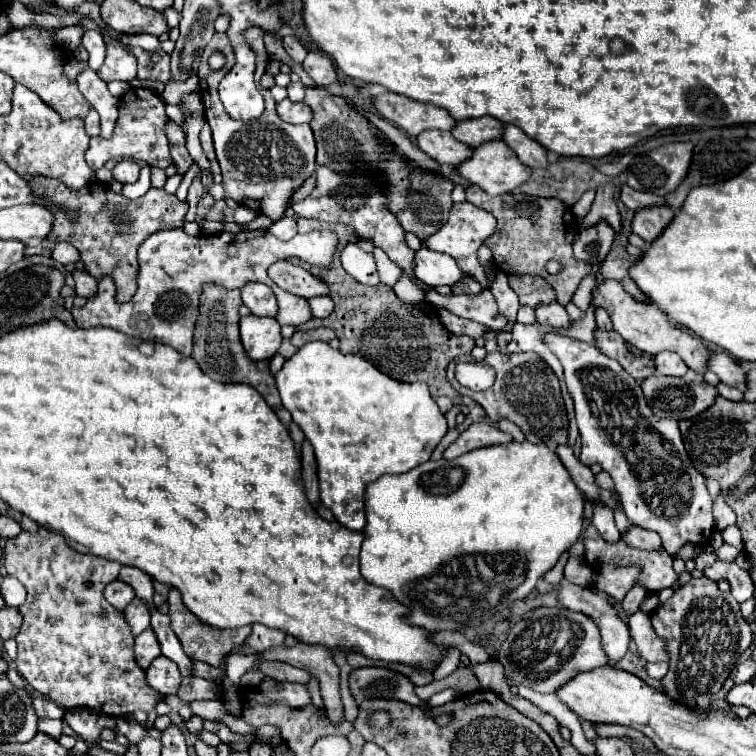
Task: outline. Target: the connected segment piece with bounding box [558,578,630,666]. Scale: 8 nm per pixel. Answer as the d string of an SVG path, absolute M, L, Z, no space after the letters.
M566 578L558 586L558 600L564 608L572 612L582 612L590 616L602 634L602 650L608 656L608 666L616 666L628 652L628 626L622 616L608 602L608 596L596 586L576 586Z

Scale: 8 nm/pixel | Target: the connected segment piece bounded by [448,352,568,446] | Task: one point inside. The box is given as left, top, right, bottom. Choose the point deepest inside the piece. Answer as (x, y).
(526, 392)

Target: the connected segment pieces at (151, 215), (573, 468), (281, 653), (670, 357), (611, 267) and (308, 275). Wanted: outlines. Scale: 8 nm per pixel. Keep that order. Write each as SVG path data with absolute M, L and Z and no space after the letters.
M34 176L28 184L36 200L44 198L44 202L52 204L48 210L54 214L54 226L48 238L70 242L80 252L84 268L94 278L110 274L116 280L118 302L126 302L134 296L138 280L138 246L158 230L182 228L188 212L188 204L178 202L178 198L170 196L164 188L150 188L142 198L130 200L124 194L112 192L110 186L102 182L90 182L90 186L82 190L70 190L54 178Z
M558 446L556 454L560 458L560 462L564 464L564 468L568 470L572 482L578 486L578 490L582 490L588 498L592 498L594 502L598 502L598 486L594 482L594 474L590 472L588 466L584 466L574 454L570 446Z
M298 642L296 646L288 648L282 644L270 650L264 650L258 656L260 660L280 660L296 668L304 668L308 674L316 676L320 682L320 692L322 692L330 722L338 724L344 720L344 710L340 702L340 692L338 692L338 666L334 664L332 654L330 650L326 650L326 646L310 646L310 644Z
M660 352L658 356L654 356L654 364L656 364L656 370L658 374L664 374L664 376L684 376L690 368L682 362L682 358L674 352Z
M614 248L602 264L602 276L618 280L624 286L624 290L630 292L636 300L644 300L644 294L638 290L634 280L628 276L628 268L632 262L634 262L634 258L624 248Z
M276 262L268 268L268 276L286 292L292 292L296 296L328 296L330 288L312 272L288 264L288 262Z

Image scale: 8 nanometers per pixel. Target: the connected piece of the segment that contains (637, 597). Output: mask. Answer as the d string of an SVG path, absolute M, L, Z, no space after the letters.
M634 586L634 588L624 596L624 600L622 600L622 604L620 604L624 620L630 618L630 616L638 610L638 606L640 606L640 602L642 602L642 598L644 598L646 594L648 594L648 590L646 590L644 586Z

